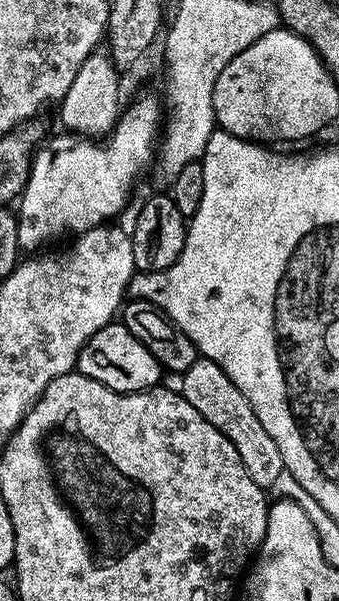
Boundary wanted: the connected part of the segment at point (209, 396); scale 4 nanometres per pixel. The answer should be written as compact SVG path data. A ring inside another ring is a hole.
M200 357L187 371L181 372L180 379L180 393L188 401L188 405L192 405L192 409L196 409L196 413L200 413L204 421L216 425L216 429L220 429L220 433L224 433L224 437L228 437L228 441L236 445L236 453L240 453L240 461L244 461L248 477L252 477L252 481L256 481L256 485L264 489L273 488L276 477L280 477L284 469L280 449L276 449L276 441L272 441L268 429L260 425L260 417L256 417L248 397L244 397L244 393L240 393L236 385L232 385L224 369L220 369L220 365L210 359Z

